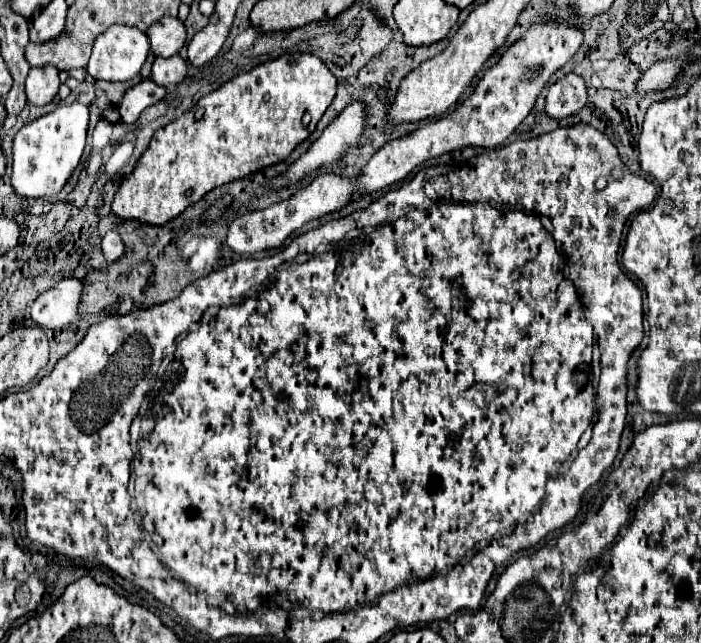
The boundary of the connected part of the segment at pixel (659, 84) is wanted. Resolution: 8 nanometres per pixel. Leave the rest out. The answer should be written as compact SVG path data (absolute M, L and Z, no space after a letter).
M668 59L658 61L654 67L650 67L644 77L638 81L640 91L658 91L666 89L676 81L676 75L680 73L680 67L684 65L682 59Z

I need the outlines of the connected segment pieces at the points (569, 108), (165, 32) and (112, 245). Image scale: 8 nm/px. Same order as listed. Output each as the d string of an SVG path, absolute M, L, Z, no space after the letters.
M576 73L560 77L546 95L546 113L550 117L576 115L586 105L586 85Z
M162 17L148 29L148 41L154 55L176 55L186 43L186 27L178 17Z
M108 231L102 239L102 251L108 263L120 259L120 255L124 253L124 243L120 241L120 235L116 231Z

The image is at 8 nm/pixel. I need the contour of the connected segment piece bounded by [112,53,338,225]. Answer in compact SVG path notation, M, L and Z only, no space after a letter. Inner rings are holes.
M286 53L230 79L200 99L202 117L192 109L154 133L134 173L122 181L114 197L114 215L164 225L214 187L288 159L334 101L336 83L334 73L310 53ZM304 113L312 115L310 125L302 123Z

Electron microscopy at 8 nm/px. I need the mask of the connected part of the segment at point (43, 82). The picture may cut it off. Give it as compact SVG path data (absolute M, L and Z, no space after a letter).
M54 65L30 69L26 79L28 103L34 107L44 107L58 95L58 87L60 79L58 79L58 69L54 69Z

